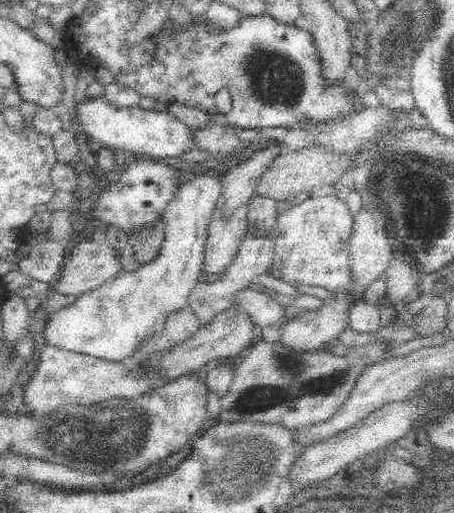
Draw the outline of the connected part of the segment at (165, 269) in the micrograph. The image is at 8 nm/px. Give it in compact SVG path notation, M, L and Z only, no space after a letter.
M196 174L186 178L161 215L163 241L159 245L157 256L147 263L141 263L136 271L117 271L101 287L79 293L73 303L50 313L49 319L43 323L44 345L110 362L128 362L139 348L143 348L151 338L163 331L170 315L188 305L189 294L198 283L199 274L204 266L208 225L219 193L219 178L207 174Z

